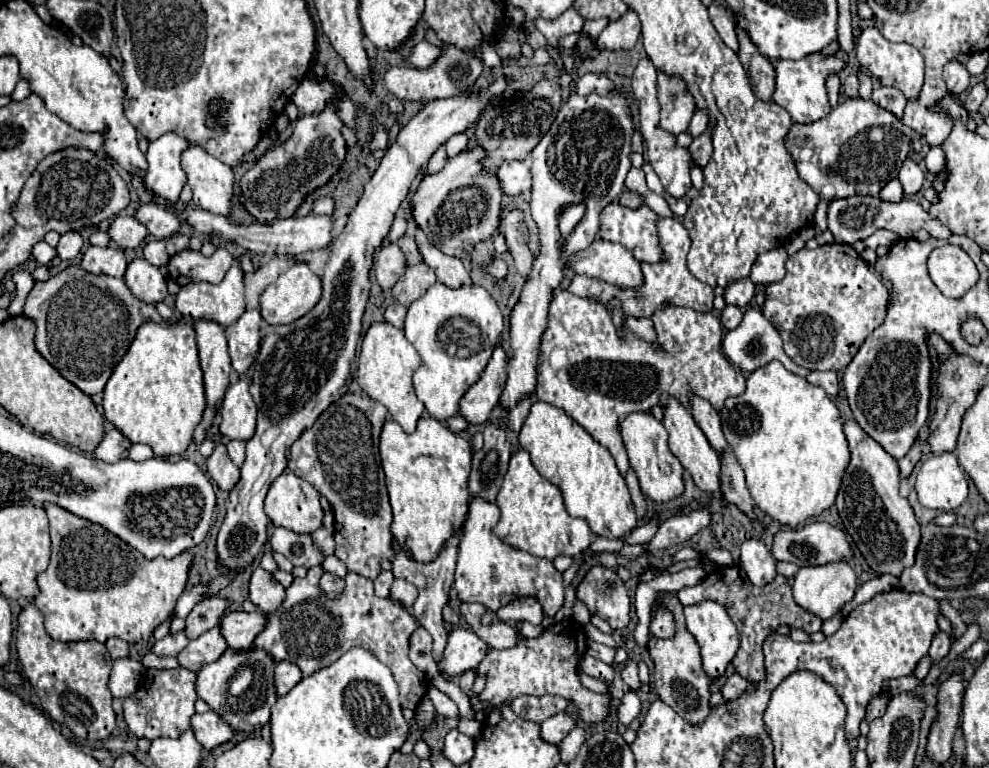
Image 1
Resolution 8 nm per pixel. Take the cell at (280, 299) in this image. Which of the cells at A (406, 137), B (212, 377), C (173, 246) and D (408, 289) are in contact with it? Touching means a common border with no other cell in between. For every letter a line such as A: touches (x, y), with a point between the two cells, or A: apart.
A: touches (303, 314)
B: apart
C: apart
D: apart

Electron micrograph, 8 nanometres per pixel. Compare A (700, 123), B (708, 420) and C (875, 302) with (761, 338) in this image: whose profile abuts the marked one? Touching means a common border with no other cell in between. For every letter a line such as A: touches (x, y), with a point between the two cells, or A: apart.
A: apart
B: apart
C: touches (782, 342)

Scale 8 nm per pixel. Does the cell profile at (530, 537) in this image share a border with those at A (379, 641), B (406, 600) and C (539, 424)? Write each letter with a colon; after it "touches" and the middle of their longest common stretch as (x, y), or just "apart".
A: apart
B: apart
C: touches (558, 488)

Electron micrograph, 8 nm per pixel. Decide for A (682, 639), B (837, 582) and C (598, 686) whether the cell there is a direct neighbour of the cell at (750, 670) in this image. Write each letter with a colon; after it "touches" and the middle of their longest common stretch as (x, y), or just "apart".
A: touches (679, 600)
B: touches (802, 606)
C: apart

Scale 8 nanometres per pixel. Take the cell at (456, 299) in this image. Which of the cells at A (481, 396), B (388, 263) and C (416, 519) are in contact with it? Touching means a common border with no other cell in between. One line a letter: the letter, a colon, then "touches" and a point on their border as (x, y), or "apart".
A: touches (479, 378)
B: apart
C: touches (435, 418)

